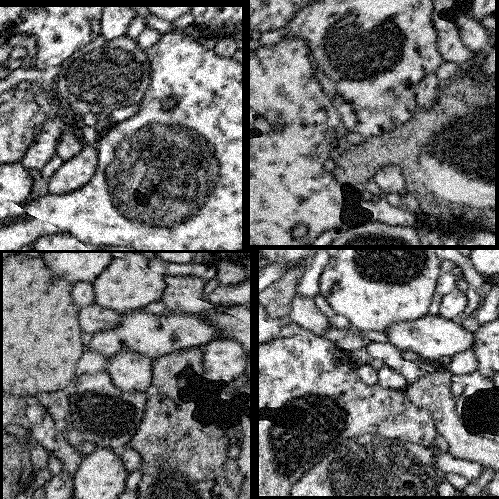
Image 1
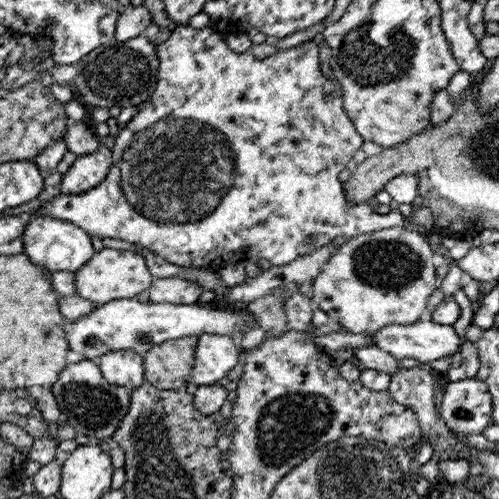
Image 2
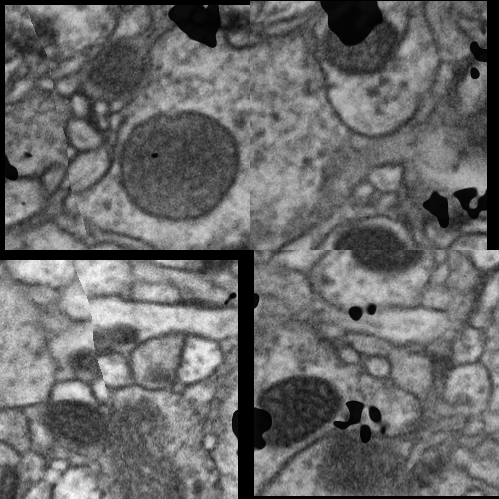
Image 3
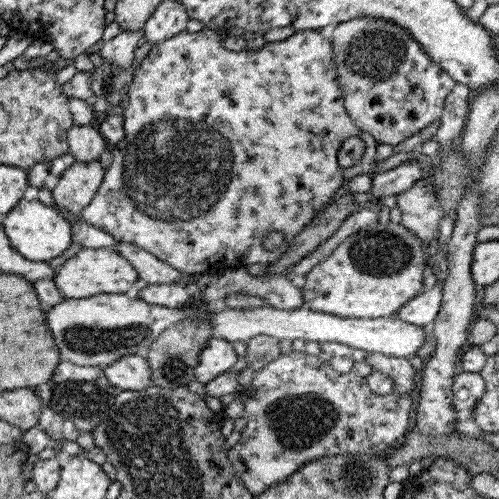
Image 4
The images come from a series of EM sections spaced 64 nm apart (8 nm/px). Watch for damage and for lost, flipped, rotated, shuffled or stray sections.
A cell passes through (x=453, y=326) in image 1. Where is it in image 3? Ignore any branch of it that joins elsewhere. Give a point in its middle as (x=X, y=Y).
(x=421, y=325)

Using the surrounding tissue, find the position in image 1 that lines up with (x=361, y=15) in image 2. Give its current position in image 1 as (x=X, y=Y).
(x=348, y=6)

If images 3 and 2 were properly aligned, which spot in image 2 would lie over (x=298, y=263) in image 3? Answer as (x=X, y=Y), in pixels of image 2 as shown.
(x=296, y=277)

